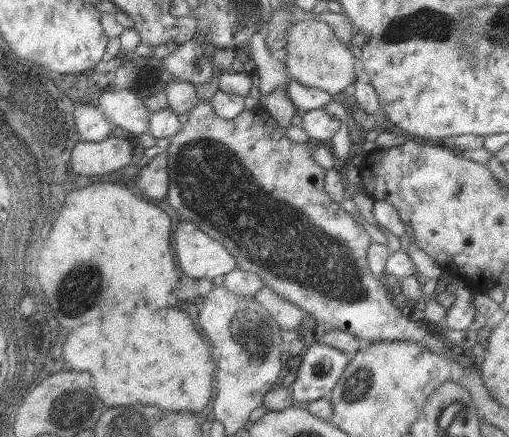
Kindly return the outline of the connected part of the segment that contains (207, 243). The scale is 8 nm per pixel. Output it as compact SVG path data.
M180 222L174 230L176 258L182 272L190 278L216 278L237 267L230 251L190 222Z

